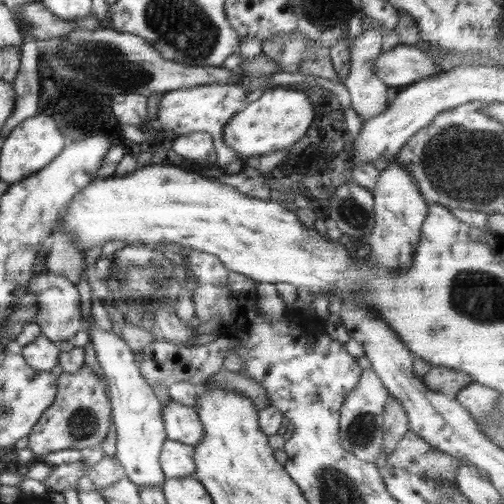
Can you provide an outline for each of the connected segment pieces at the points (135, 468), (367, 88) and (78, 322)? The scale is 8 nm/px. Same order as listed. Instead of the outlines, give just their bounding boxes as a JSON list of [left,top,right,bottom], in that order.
[[89,314,166,487],[344,28,396,123],[28,270,84,344]]

